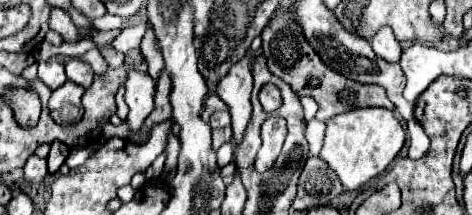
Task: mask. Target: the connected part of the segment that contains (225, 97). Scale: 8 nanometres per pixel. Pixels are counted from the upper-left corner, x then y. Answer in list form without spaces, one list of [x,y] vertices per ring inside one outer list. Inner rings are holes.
[[[254,37],[248,55],[242,57],[230,73],[218,81],[218,97],[230,107],[232,115],[232,129],[234,129],[234,143],[242,139],[246,123],[250,119],[250,91],[252,91],[252,61],[260,53],[260,37]]]

